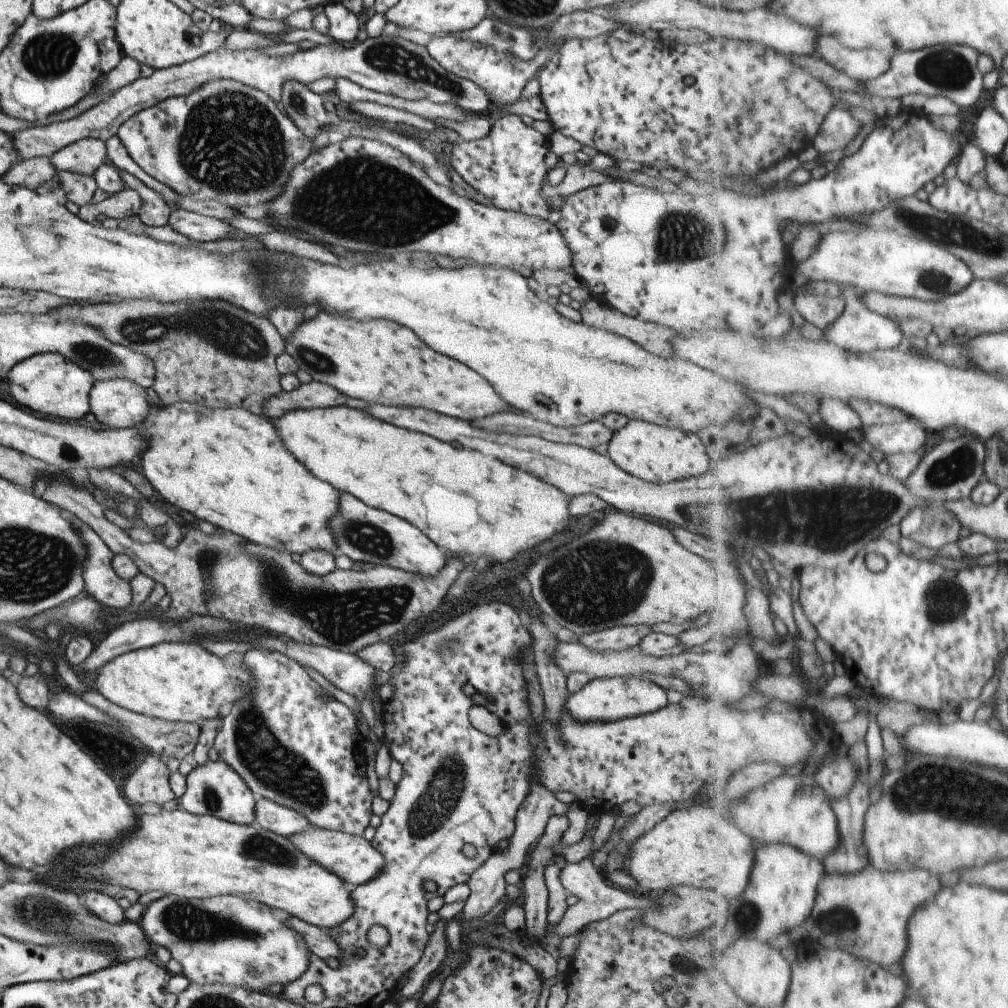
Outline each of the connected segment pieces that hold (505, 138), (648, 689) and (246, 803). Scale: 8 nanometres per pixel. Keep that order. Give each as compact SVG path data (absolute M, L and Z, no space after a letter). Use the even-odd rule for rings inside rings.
M506 113L495 121L486 137L470 141L458 139L452 146L453 170L475 190L486 196L494 207L549 219L546 200L539 189L548 173L544 158L548 138L528 127L517 115Z
M601 677L587 681L578 691L569 694L565 706L570 719L579 723L612 721L650 713L667 705L665 689L647 677Z
M205 761L185 775L184 793L175 804L194 815L207 815L240 825L254 824L254 804L251 791L241 777L225 762Z

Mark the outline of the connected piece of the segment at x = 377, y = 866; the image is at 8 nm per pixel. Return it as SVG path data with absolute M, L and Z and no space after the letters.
M307 825L301 832L288 836L290 842L305 855L307 860L322 866L338 876L348 887L366 883L377 873L384 870L384 860L380 852L373 845L357 835L350 835L341 831L328 831Z

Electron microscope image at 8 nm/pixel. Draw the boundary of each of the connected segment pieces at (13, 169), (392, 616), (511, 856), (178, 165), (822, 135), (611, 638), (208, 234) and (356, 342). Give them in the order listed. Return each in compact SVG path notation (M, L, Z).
M35 157L15 161L1 180L11 186L25 187L31 190L45 184L56 174L49 157Z
M63 469L57 470L56 474L53 473L50 476L50 479L47 481L47 484L45 484L45 488L43 488L43 492L41 492L40 497L45 502L58 507L65 515L73 516L78 518L81 522L88 524L89 528L92 528L97 533L97 536L102 538L105 546L107 546L112 554L126 554L138 568L138 572L149 576L149 578L151 578L154 582L161 583L164 586L165 594L167 593L170 596L169 610L165 610L165 616L167 616L167 619L184 619L185 617L191 615L211 615L228 621L236 622L238 625L243 625L247 628L253 628L255 631L259 630L268 632L269 634L274 634L275 636L280 636L284 639L289 639L298 643L326 646L327 648L340 650L349 654L354 654L367 645L373 643L382 643L383 640L387 640L389 636L393 636L393 634L401 632L401 630L403 630L407 624L411 624L411 622L413 622L413 620L416 618L419 618L419 616L426 617L429 612L440 604L441 598L445 595L448 587L451 586L451 583L457 578L457 574L461 572L461 568L465 568L465 564L469 564L469 562L471 562L471 560L461 562L461 558L457 558L457 556L447 556L447 560L444 562L444 567L441 567L440 571L436 575L433 575L432 578L422 577L421 575L415 575L409 571L402 571L398 568L381 565L365 567L357 565L348 570L333 569L331 572L328 572L323 576L310 575L309 573L306 573L306 570L303 570L303 567L298 562L293 562L293 560L291 560L289 551L285 552L283 549L271 550L271 548L265 548L265 546L249 544L249 541L241 540L240 536L234 535L233 533L227 531L215 534L206 534L202 531L199 531L199 529L188 528L184 532L183 539L175 550L170 550L157 541L151 541L150 543L145 544L133 542L133 540L130 540L129 536L127 536L123 530L116 525L113 525L111 522L108 522L103 517L104 506L94 497L94 494L90 493L85 487L80 487L79 485L72 483L70 481L69 471Z
M530 781L530 789L525 800L522 800L520 807L517 809L514 818L514 831L508 838L509 843L506 848L489 855L479 868L473 871L473 874L466 880L469 894L466 898L465 905L459 912L462 914L463 922L469 918L489 918L501 905L504 898L504 881L503 874L507 870L523 871L527 862L527 854L534 844L543 834L547 821L552 816L564 815L569 808L569 803L563 804L555 799L552 792L542 787L538 781Z
M214 80L185 96L169 97L141 109L121 123L115 135L145 174L179 195L215 201L215 196L221 198L227 192L243 192L245 204L265 205L282 192L292 168L305 160L311 150L311 141L275 104L260 90L237 81Z
M833 108L816 134L815 150L824 154L847 148L855 140L861 125L862 123L846 109Z
M617 625L581 635L579 643L598 651L622 651L638 645L651 632L651 625Z
M177 209L171 211L167 224L191 240L221 240L233 236L234 228L223 219L208 217L199 213Z
M317 312L313 318L297 323L284 344L284 352L313 381L331 385L359 400L423 406L461 420L483 418L505 410L501 398L477 372L429 350L429 346L421 344L413 332L391 320L359 322Z

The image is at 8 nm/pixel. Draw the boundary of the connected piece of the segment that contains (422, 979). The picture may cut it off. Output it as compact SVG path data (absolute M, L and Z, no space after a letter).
M441 918L437 922L433 922L433 930L428 934L429 939L423 947L423 952L419 960L410 968L409 972L404 976L401 986L401 994L399 1001L411 998L423 988L423 984L428 982L441 967L441 962L445 958L447 942L445 938L444 924Z

